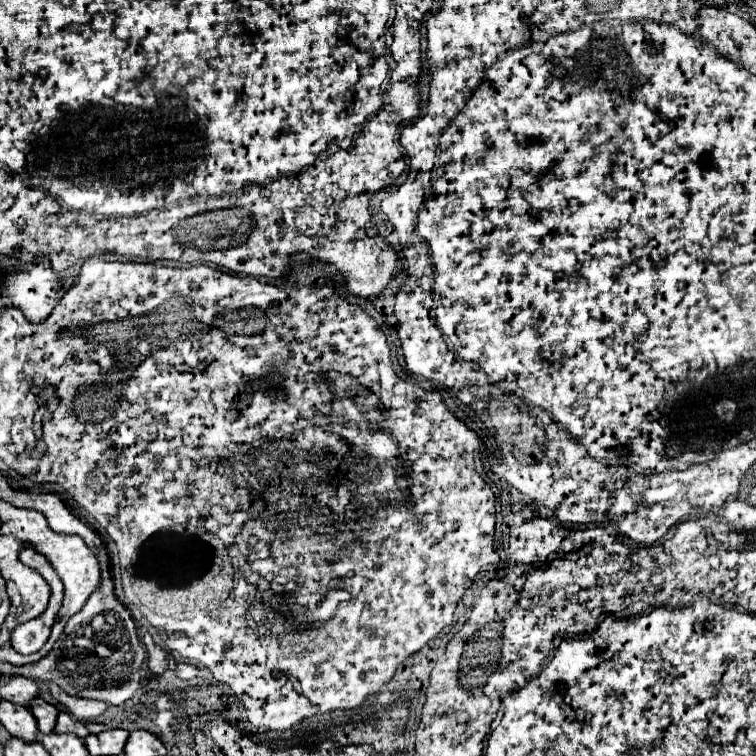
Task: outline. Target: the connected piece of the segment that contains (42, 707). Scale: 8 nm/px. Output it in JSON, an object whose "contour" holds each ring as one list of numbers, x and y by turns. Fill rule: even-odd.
{"contour":[[36,698,36,700,32,700,32,704,28,704,28,710,30,710,32,716,36,718,38,730,40,730,42,734,50,734,52,728,54,728,54,724,56,724,58,708,52,706,52,704,48,704,48,702,44,702,42,698]]}

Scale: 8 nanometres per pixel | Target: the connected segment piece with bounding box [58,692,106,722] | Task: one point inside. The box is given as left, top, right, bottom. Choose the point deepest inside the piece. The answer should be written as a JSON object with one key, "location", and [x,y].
{"location":[81,709]}

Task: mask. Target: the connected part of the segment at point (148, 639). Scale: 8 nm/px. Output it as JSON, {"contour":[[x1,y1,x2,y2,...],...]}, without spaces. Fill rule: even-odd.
{"contour":[[146,634,144,636,144,646,146,646,146,652,148,652,148,668,154,672,154,674,164,674,168,668,170,668,170,654,162,648,158,648,154,642,152,642,152,636]]}

